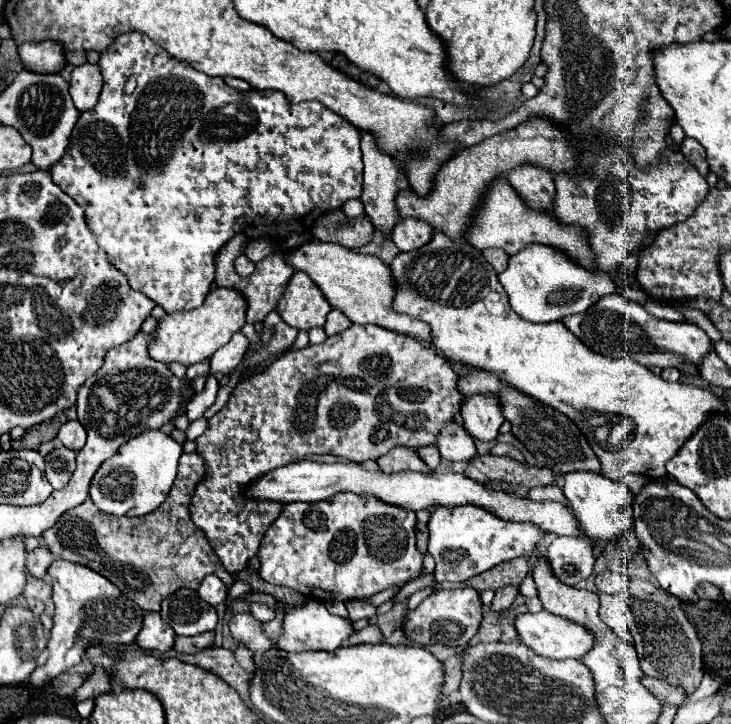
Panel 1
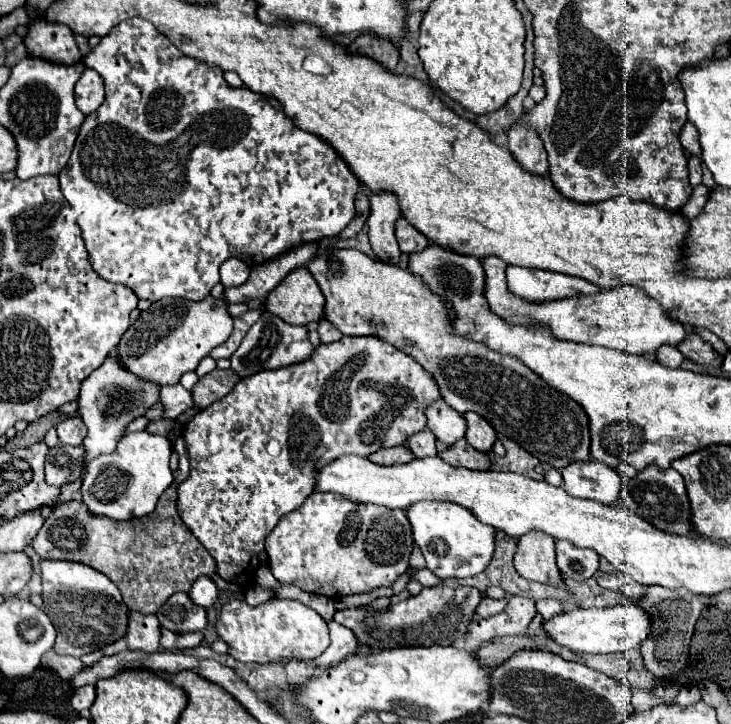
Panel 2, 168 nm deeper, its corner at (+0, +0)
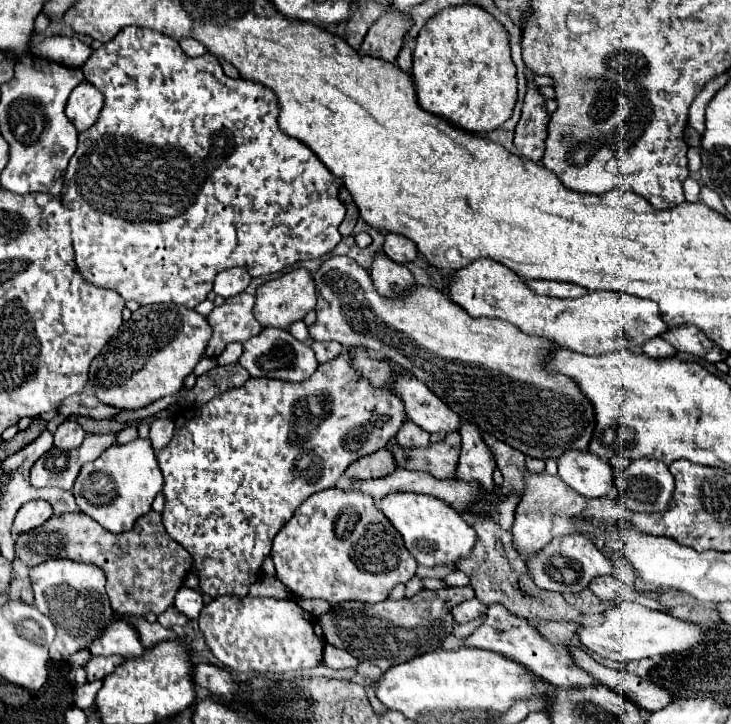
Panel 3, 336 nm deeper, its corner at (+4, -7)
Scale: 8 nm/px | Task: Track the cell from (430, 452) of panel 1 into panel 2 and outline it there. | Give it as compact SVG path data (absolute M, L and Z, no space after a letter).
M422 430L408 440L408 448L414 452L416 458L436 456L436 438L430 430Z

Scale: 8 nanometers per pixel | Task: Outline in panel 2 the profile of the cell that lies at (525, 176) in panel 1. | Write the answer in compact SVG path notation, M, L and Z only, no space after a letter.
M514 126L508 130L508 150L514 160L530 174L548 176L546 150L538 134L528 126Z

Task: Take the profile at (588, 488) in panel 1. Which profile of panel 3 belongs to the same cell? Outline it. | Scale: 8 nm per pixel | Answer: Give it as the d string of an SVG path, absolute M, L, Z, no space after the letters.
M566 451L558 459L558 476L584 497L604 497L614 485L610 463L590 451Z

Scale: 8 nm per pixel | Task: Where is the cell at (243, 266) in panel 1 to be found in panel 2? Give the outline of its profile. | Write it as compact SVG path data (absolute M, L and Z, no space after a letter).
M230 258L220 266L220 282L224 286L240 286L248 280L250 268L246 262L238 260L238 258Z

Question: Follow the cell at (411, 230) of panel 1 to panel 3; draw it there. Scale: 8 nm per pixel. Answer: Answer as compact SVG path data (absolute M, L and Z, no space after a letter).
M388 233L388 235L386 235L384 253L390 255L390 259L392 259L394 263L410 263L410 261L414 261L416 255L418 255L414 243L412 243L412 241L406 241L402 235L396 235L396 233Z

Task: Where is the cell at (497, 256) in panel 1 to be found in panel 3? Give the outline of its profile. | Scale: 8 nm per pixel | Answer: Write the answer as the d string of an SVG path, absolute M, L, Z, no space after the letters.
M478 259L452 273L448 283L448 297L464 307L470 317L498 317L510 321L526 335L538 335L560 347L602 355L618 349L638 349L648 339L666 331L666 323L660 317L658 305L614 291L586 293L578 299L556 299L532 293L530 287L508 267L492 259Z

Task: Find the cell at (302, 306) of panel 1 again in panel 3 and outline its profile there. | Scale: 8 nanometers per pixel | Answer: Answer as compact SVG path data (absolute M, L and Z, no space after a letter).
M294 269L290 273L280 275L278 279L266 281L256 289L256 303L254 303L254 317L262 327L278 327L286 329L290 323L304 319L304 315L314 309L316 305L316 287L312 275L306 269Z

